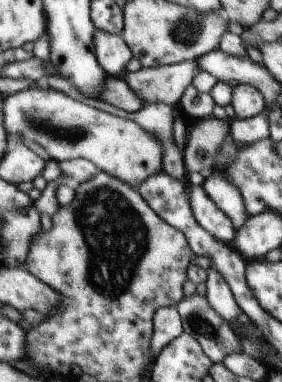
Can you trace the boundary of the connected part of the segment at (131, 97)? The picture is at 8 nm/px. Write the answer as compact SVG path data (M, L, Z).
M110 75L108 76L107 84L103 86L101 101L131 114L139 112L146 106L145 100L137 92L133 92L129 88L129 83L126 79Z

